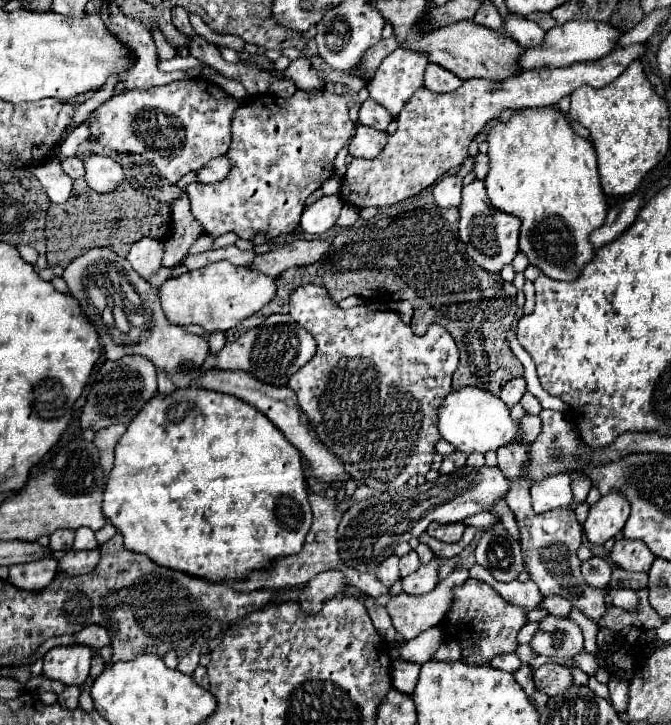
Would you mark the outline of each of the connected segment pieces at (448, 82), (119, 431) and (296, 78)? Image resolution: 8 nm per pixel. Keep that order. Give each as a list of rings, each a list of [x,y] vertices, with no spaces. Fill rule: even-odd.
[[[429,63],[429,67],[425,69],[423,87],[427,87],[433,93],[453,93],[455,89],[459,89],[461,83],[463,81],[457,75],[453,75],[437,63]]]
[[[111,425],[107,429],[101,429],[95,433],[95,445],[99,449],[99,455],[101,455],[101,467],[105,473],[111,471],[113,467],[113,451],[115,451],[115,445],[119,441],[119,437],[127,431],[127,425]]]
[[[297,59],[297,61],[291,61],[289,69],[283,71],[283,75],[287,79],[291,79],[299,89],[305,89],[305,91],[321,91],[325,81],[319,77],[319,73],[315,71],[315,67],[309,65],[307,59]]]

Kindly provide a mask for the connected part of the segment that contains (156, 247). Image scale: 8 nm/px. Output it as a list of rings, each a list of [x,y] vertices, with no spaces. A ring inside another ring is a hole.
[[[141,239],[137,241],[129,255],[127,261],[133,265],[133,269],[141,275],[141,277],[149,277],[151,273],[161,269],[161,259],[163,259],[163,241],[155,241],[155,239]]]

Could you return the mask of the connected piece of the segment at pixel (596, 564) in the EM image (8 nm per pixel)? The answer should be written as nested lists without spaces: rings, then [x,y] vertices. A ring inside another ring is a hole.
[[[593,557],[583,563],[583,577],[591,587],[605,589],[611,579],[611,565],[605,559]]]

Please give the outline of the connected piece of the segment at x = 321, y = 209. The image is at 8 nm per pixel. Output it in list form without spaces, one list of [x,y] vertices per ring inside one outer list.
[[[339,195],[321,197],[313,205],[305,207],[301,215],[301,229],[311,235],[321,235],[327,229],[331,229],[339,217],[339,211],[343,207],[343,199]]]

